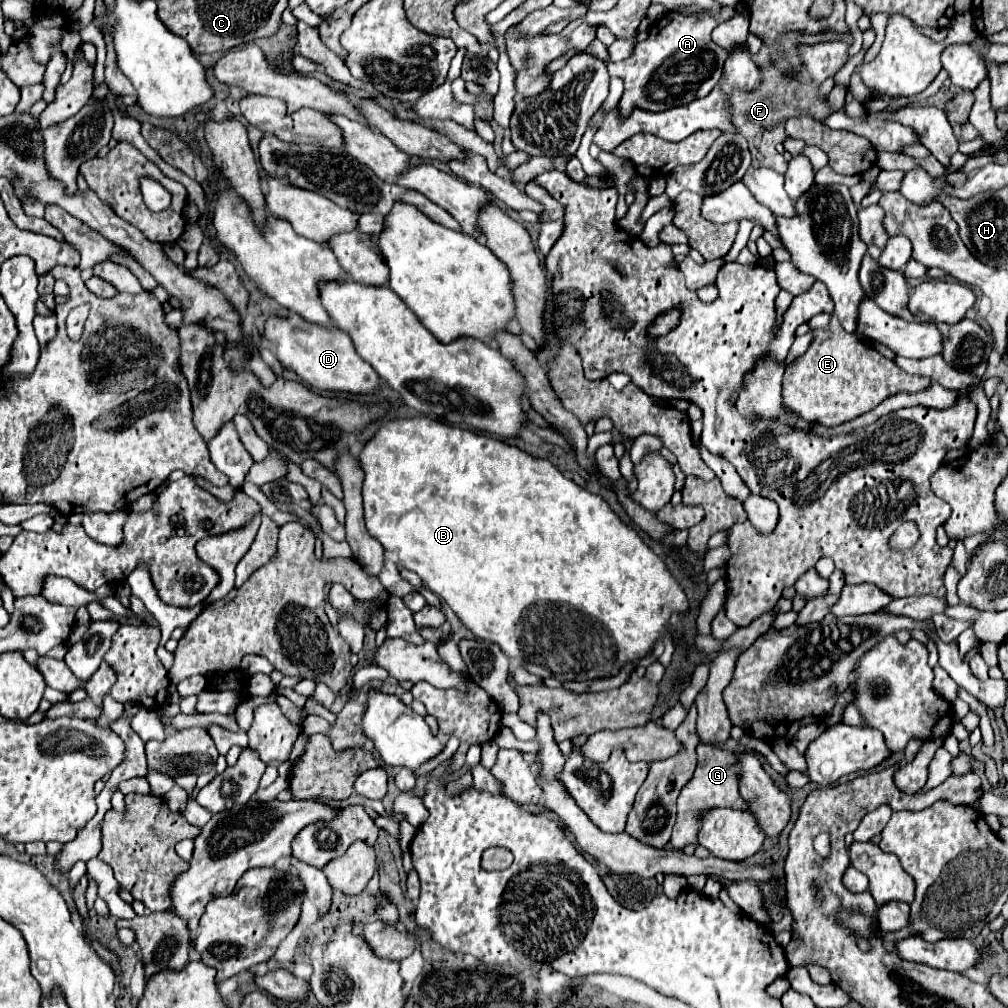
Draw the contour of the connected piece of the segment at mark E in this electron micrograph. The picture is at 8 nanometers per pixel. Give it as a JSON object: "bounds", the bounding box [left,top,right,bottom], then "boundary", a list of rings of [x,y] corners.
{"bounds":[784,315,928,427],"boundary":[[[834,315],[826,329],[816,329],[812,333],[808,351],[786,369],[784,405],[806,421],[834,427],[870,411],[882,399],[898,391],[916,393],[928,385],[928,377],[908,375],[894,361],[882,357],[874,347],[864,345],[856,333],[846,333]]]}

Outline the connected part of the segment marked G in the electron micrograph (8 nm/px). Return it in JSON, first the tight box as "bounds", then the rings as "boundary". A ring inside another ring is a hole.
{"bounds":[670,743,748,849],"boundary":[[[700,743],[696,747],[696,757],[698,757],[696,773],[678,797],[678,819],[670,839],[674,849],[684,849],[690,843],[698,845],[696,835],[700,831],[700,815],[704,815],[704,811],[710,811],[712,807],[730,807],[738,811],[748,811],[748,803],[740,797],[740,791],[738,791],[738,781],[740,781],[738,755],[726,749],[718,749],[716,745]]]}

